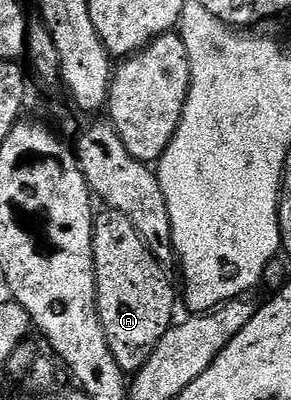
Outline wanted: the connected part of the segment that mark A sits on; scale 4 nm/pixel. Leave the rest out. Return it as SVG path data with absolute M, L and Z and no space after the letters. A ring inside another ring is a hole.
M101 209L95 215L92 228L92 259L96 269L96 311L104 329L110 352L114 360L125 372L135 372L146 364L148 355L162 340L168 327L173 325L172 313L178 306L178 294L172 291L168 278L164 275L165 267L146 248L146 244L138 236L134 224L122 212Z

